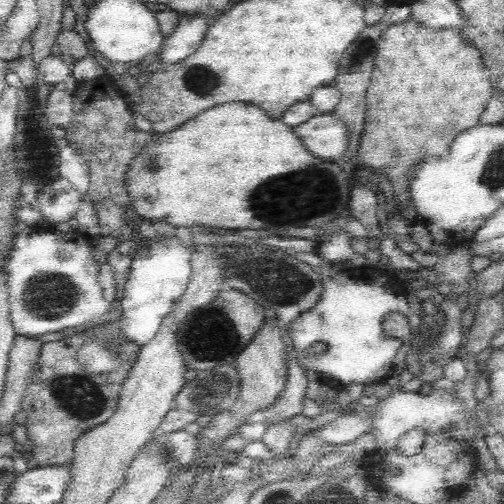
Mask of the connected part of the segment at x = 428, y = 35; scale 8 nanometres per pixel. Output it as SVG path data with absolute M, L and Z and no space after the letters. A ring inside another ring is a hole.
M409 18L406 22L401 24L393 24L392 26L384 28L378 44L378 52L374 56L374 70L372 70L372 80L370 80L370 88L368 88L366 96L366 116L363 124L363 131L361 134L360 144L357 150L356 162L364 164L366 168L370 168L376 174L386 174L394 188L394 202L396 210L399 210L410 204L410 187L409 173L410 168L414 168L420 160L424 160L426 156L446 156L446 152L450 150L450 144L454 142L454 138L462 131L472 128L479 124L478 118L484 109L488 106L492 94L494 92L492 82L490 80L490 71L485 65L481 52L476 48L466 37L464 37L463 30L454 28L434 28L428 27L418 23L418 21Z

